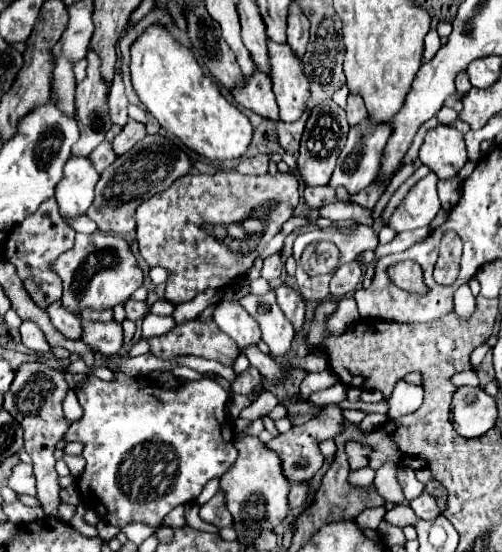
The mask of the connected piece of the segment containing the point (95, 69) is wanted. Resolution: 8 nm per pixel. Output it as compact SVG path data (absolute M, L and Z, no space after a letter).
M93 49L87 51L87 77L75 87L75 119L79 123L81 137L71 151L73 155L89 155L105 139L105 133L113 127L113 121L109 117L109 85L101 77L101 59Z

